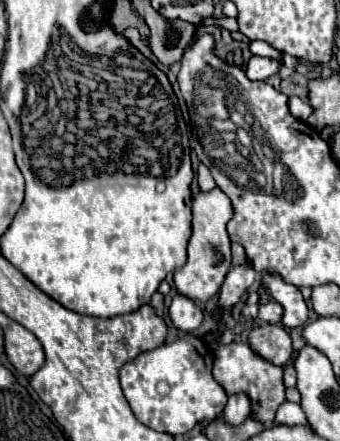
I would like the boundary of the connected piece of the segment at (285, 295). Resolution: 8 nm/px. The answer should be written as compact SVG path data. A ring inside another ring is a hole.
M263 274L261 276L265 290L285 308L285 314L281 318L285 328L301 328L307 324L307 304L299 292L297 286L285 284L281 278Z

